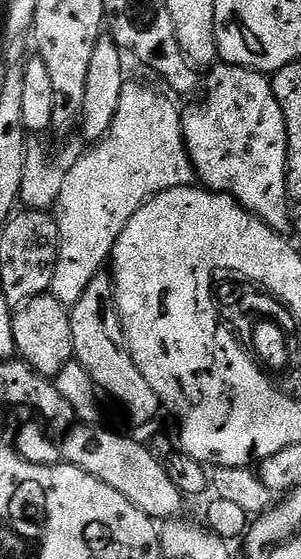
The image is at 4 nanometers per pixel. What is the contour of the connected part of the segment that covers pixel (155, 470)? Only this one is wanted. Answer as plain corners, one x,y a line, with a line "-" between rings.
76,423
64,435
68,436
61,443
62,459
93,474
93,478
105,482
105,486
113,486
117,494
129,498
137,510
149,514
152,520
166,522
176,519
182,513
179,511
183,508
185,497
181,490
177,490
177,486
173,486
162,460
141,441
103,427
99,424

